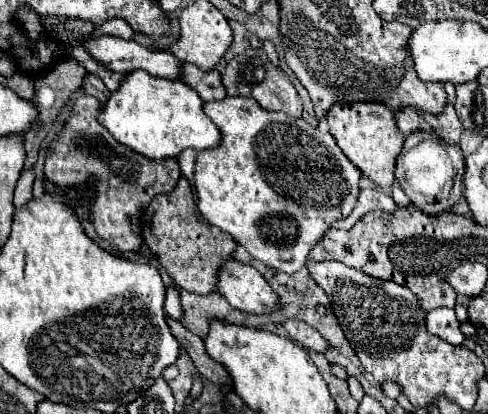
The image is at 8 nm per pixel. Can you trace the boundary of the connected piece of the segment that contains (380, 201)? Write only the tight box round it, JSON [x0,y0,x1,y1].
[330,189,398,229]

